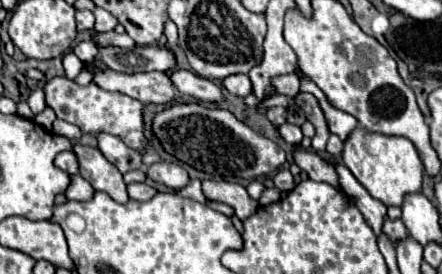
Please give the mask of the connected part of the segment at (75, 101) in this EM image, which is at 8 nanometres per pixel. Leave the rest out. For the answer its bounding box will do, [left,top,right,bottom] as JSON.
[44,78,146,152]

